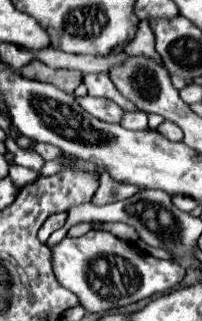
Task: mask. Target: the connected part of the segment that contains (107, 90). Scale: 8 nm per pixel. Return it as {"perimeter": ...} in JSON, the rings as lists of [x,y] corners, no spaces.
{"perimeter":[[[106,73],[84,75],[84,85],[86,85],[90,97],[106,97],[106,99],[118,103],[124,111],[136,111],[136,105],[116,91],[110,75],[106,75]]]}

